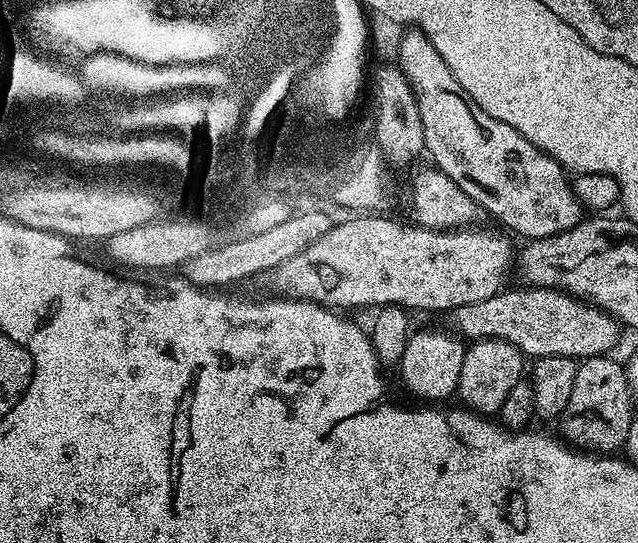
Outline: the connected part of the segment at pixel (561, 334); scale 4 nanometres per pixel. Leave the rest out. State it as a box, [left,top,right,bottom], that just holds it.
[449,286,620,360]

